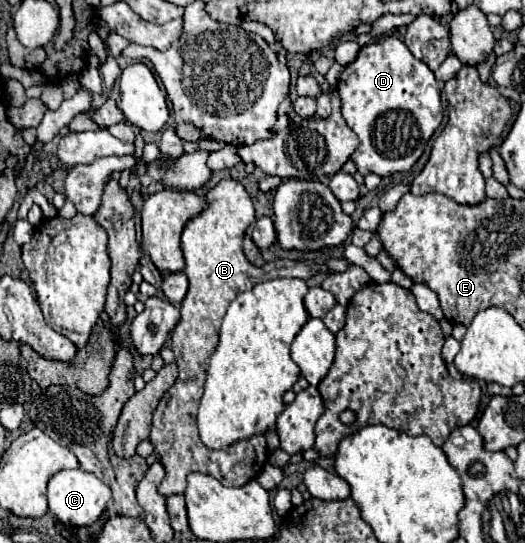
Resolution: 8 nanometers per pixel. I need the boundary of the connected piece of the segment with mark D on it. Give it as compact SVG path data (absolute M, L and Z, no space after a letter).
M384 37L378 43L364 45L358 57L344 67L336 89L342 101L342 117L346 119L348 127L356 133L360 141L358 149L352 153L352 161L356 163L356 169L362 175L376 173L380 177L388 177L394 173L410 171L412 165L424 153L428 139L440 127L444 117L440 103L440 89L434 73L428 69L428 65L416 59L398 37Z

